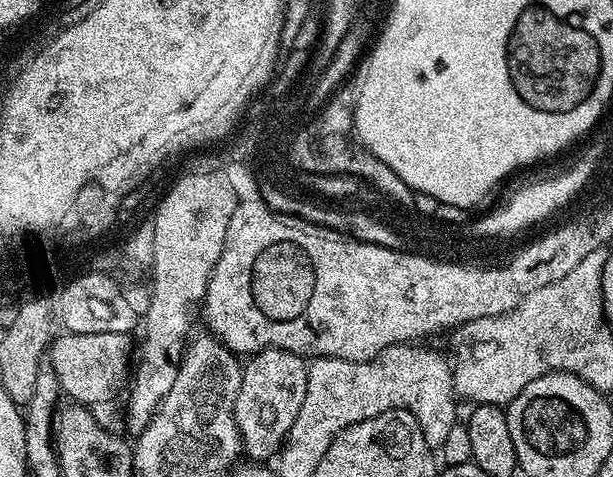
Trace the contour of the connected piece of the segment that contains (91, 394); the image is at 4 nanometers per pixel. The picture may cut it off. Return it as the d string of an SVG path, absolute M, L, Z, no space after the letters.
M62 332L59 338L57 335L48 346L48 366L58 377L63 395L78 404L102 402L112 397L121 388L122 381L124 386L132 370L130 340L130 334L116 332Z

